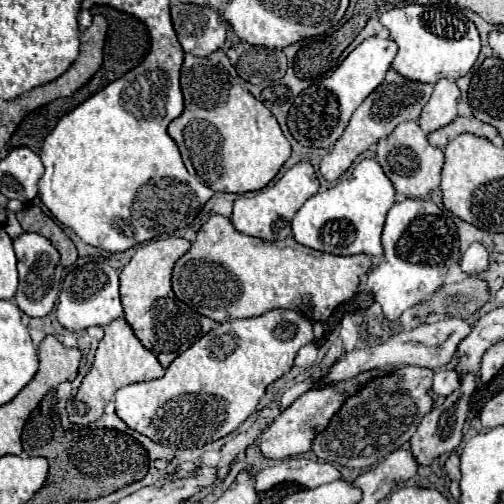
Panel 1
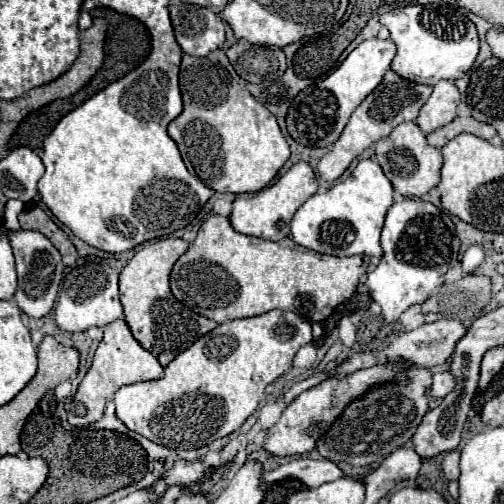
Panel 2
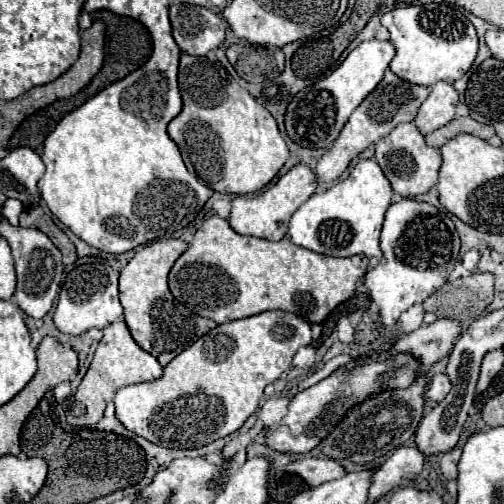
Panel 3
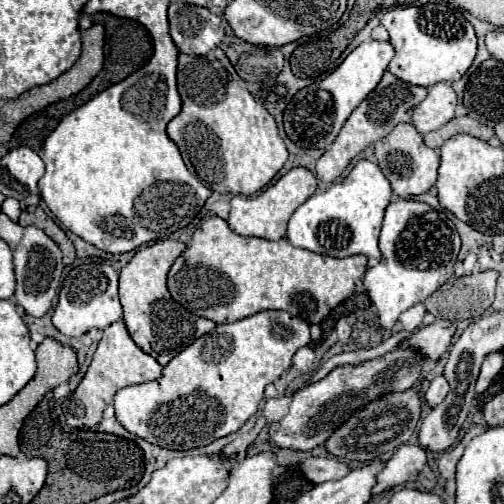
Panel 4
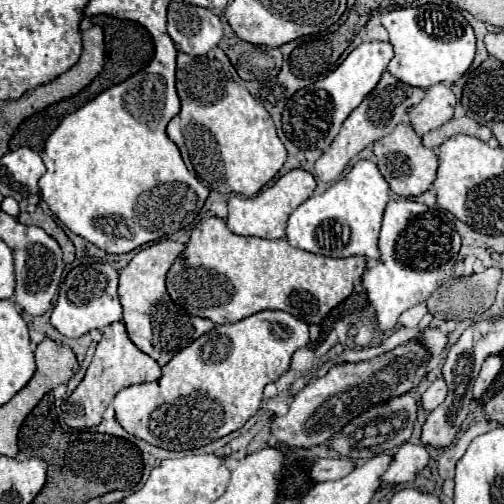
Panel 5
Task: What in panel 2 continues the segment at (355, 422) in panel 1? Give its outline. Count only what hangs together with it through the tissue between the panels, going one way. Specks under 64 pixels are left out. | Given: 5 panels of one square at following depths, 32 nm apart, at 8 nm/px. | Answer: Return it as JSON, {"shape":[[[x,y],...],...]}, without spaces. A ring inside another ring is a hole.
{"shape":[[[426,368],[408,370],[410,382],[406,386],[386,384],[370,390],[364,398],[354,400],[340,420],[330,428],[326,436],[322,436],[316,444],[316,450],[322,458],[332,462],[348,462],[352,466],[368,466],[380,462],[396,448],[404,446],[416,432],[422,416],[428,410],[428,388],[432,384],[432,374]]]}

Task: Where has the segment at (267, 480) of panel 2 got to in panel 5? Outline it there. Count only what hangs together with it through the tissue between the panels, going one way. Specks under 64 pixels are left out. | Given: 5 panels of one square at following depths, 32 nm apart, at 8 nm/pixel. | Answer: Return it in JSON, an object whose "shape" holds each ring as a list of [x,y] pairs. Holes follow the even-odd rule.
{"shape":[[[318,458],[310,466],[310,476],[316,482],[326,482],[326,480],[340,480],[348,476],[356,468],[354,460],[348,458]]]}

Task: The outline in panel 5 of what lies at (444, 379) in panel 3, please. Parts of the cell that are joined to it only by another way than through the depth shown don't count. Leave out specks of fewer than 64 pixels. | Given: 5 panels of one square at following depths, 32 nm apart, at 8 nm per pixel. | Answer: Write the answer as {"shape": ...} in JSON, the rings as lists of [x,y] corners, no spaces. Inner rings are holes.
{"shape":[[[438,378],[438,380],[434,380],[434,382],[428,386],[428,390],[422,394],[420,406],[422,406],[426,412],[432,412],[434,408],[438,408],[438,406],[444,402],[444,398],[446,398],[446,384],[444,384],[442,378]]]}

